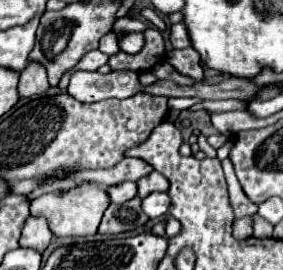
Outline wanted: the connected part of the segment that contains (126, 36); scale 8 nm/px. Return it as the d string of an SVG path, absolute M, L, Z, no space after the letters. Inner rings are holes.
M117 33L119 47L127 53L137 53L143 47L143 35L141 33Z

